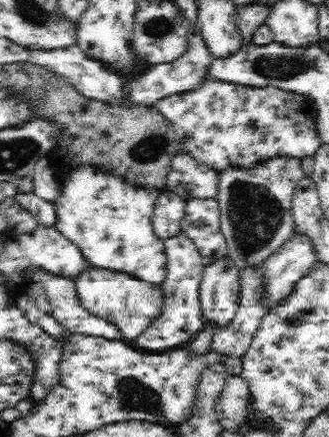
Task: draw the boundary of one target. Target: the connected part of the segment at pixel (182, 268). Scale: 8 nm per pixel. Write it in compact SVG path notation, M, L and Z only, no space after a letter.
M184 232L163 242L167 256L167 275L161 285L165 307L162 308L161 315L154 319L140 336L130 340L130 343L140 350L166 351L182 348L203 328L205 321L199 306L199 284L202 280L202 270L210 260L199 253L198 247Z

